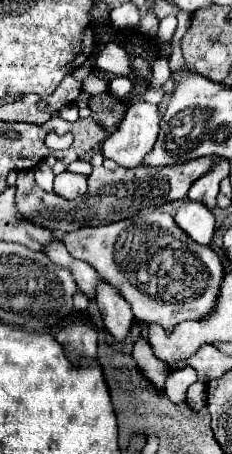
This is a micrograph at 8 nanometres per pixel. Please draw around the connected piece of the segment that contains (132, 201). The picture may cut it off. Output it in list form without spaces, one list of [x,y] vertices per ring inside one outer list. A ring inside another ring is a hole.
[[[216,157],[206,159],[194,159],[194,163],[184,163],[178,167],[94,167],[88,177],[88,193],[82,195],[82,199],[66,201],[56,193],[46,193],[34,183],[32,171],[18,171],[18,183],[16,183],[16,207],[26,219],[32,223],[38,223],[46,229],[56,231],[76,231],[80,227],[96,227],[96,225],[108,225],[114,221],[130,219],[144,207],[164,205],[168,201],[180,201],[186,197],[190,185],[206,175],[212,165],[216,163]]]

